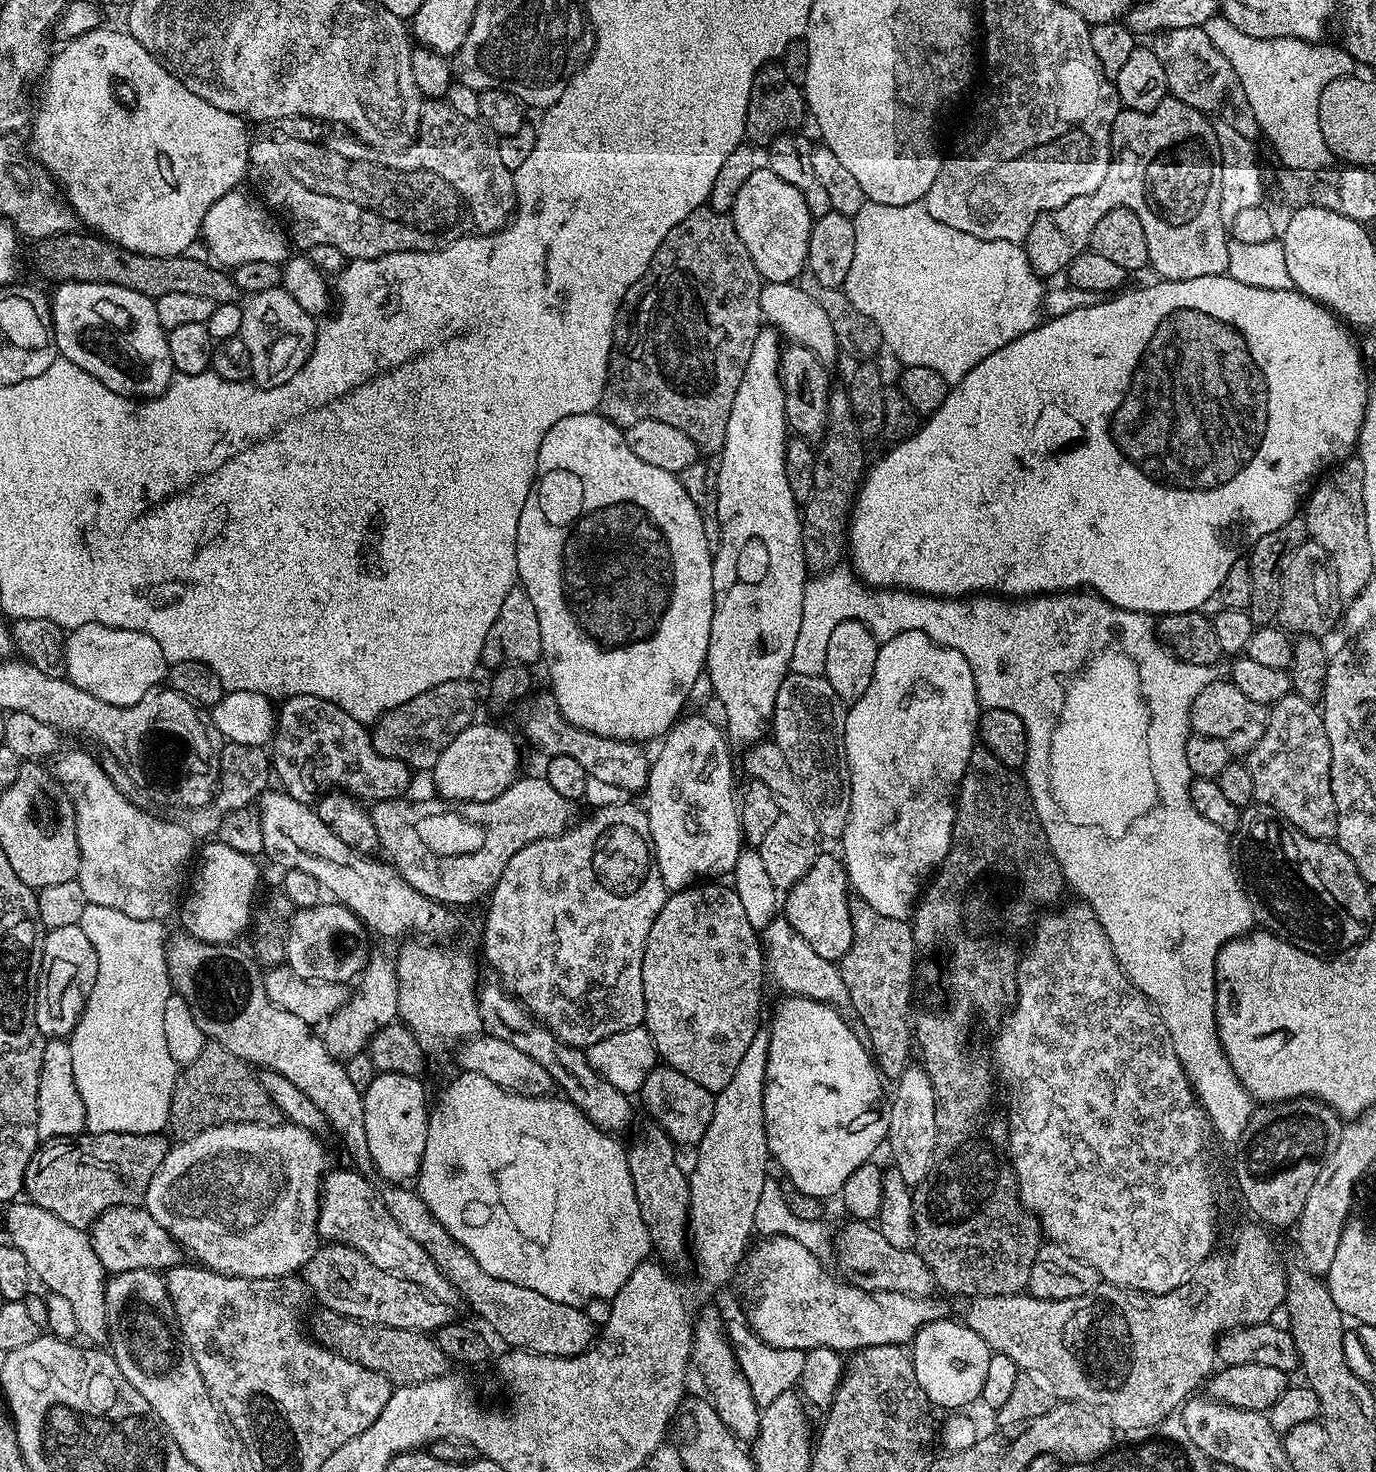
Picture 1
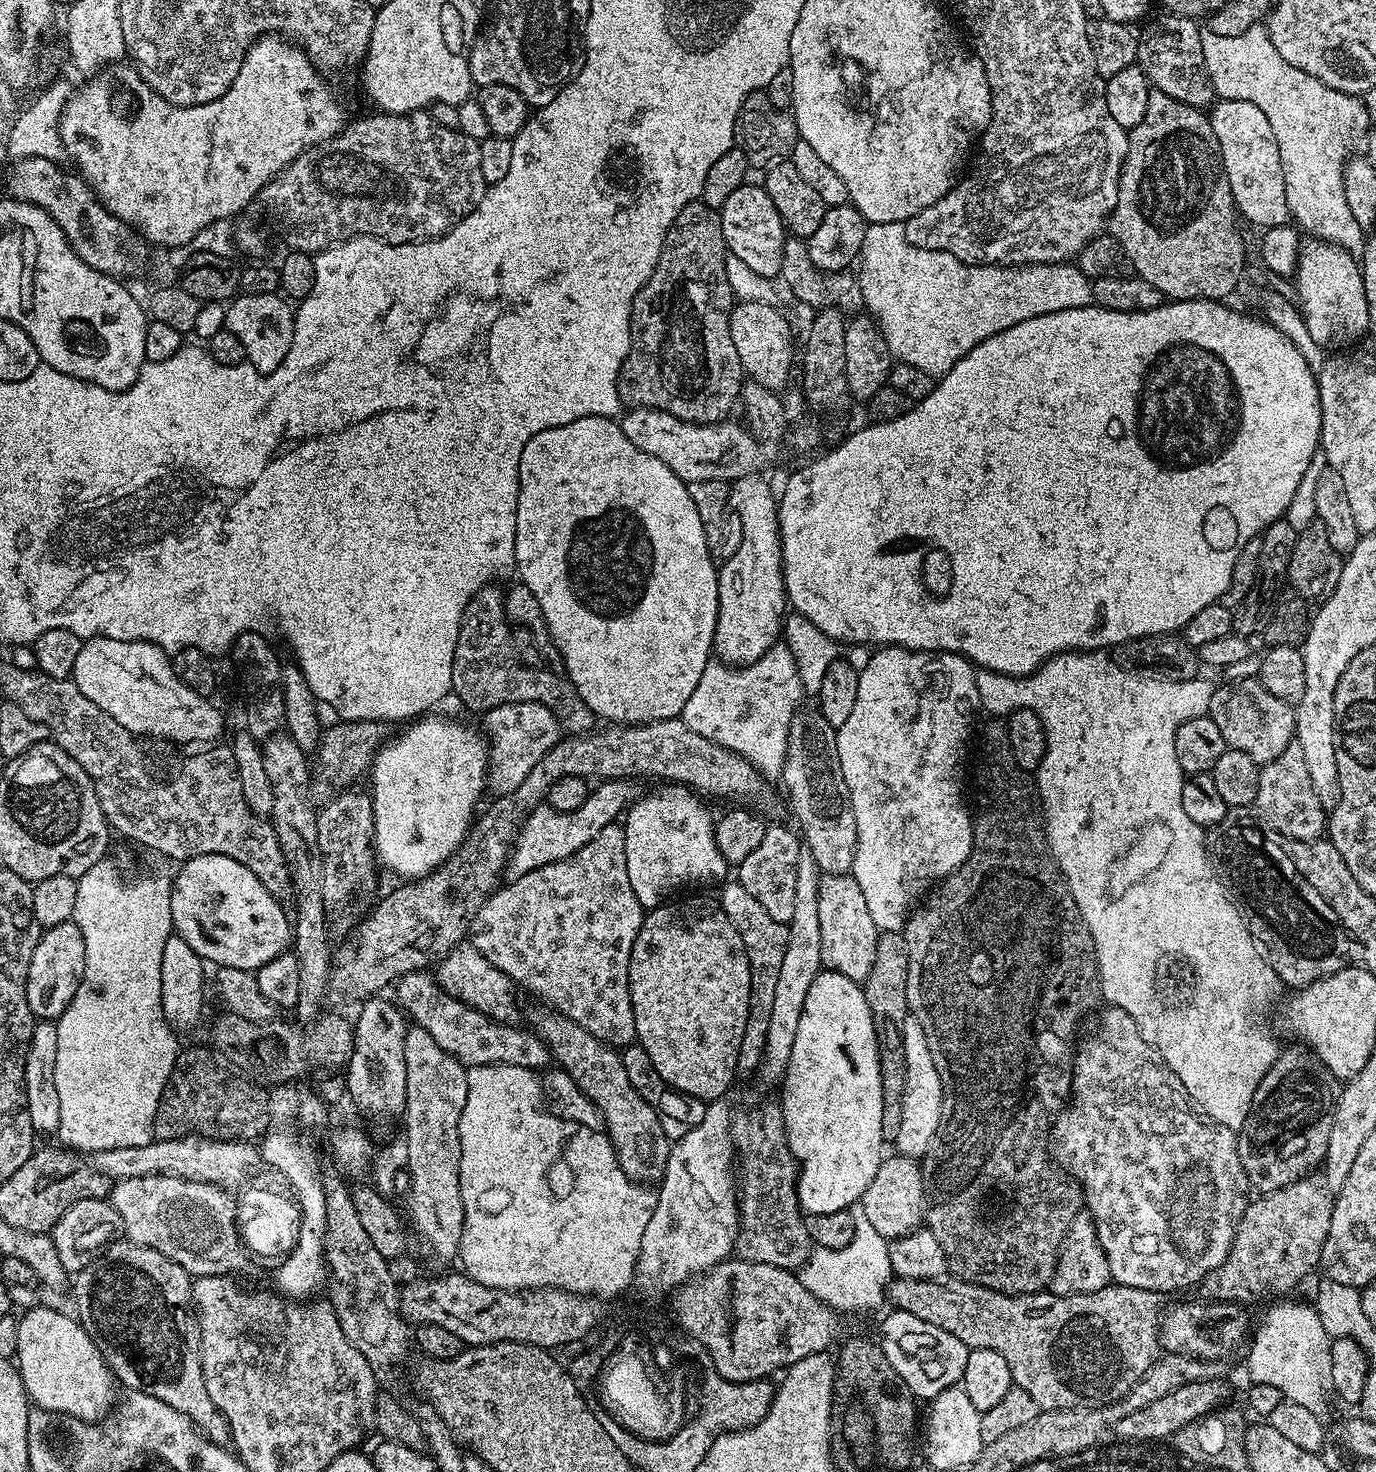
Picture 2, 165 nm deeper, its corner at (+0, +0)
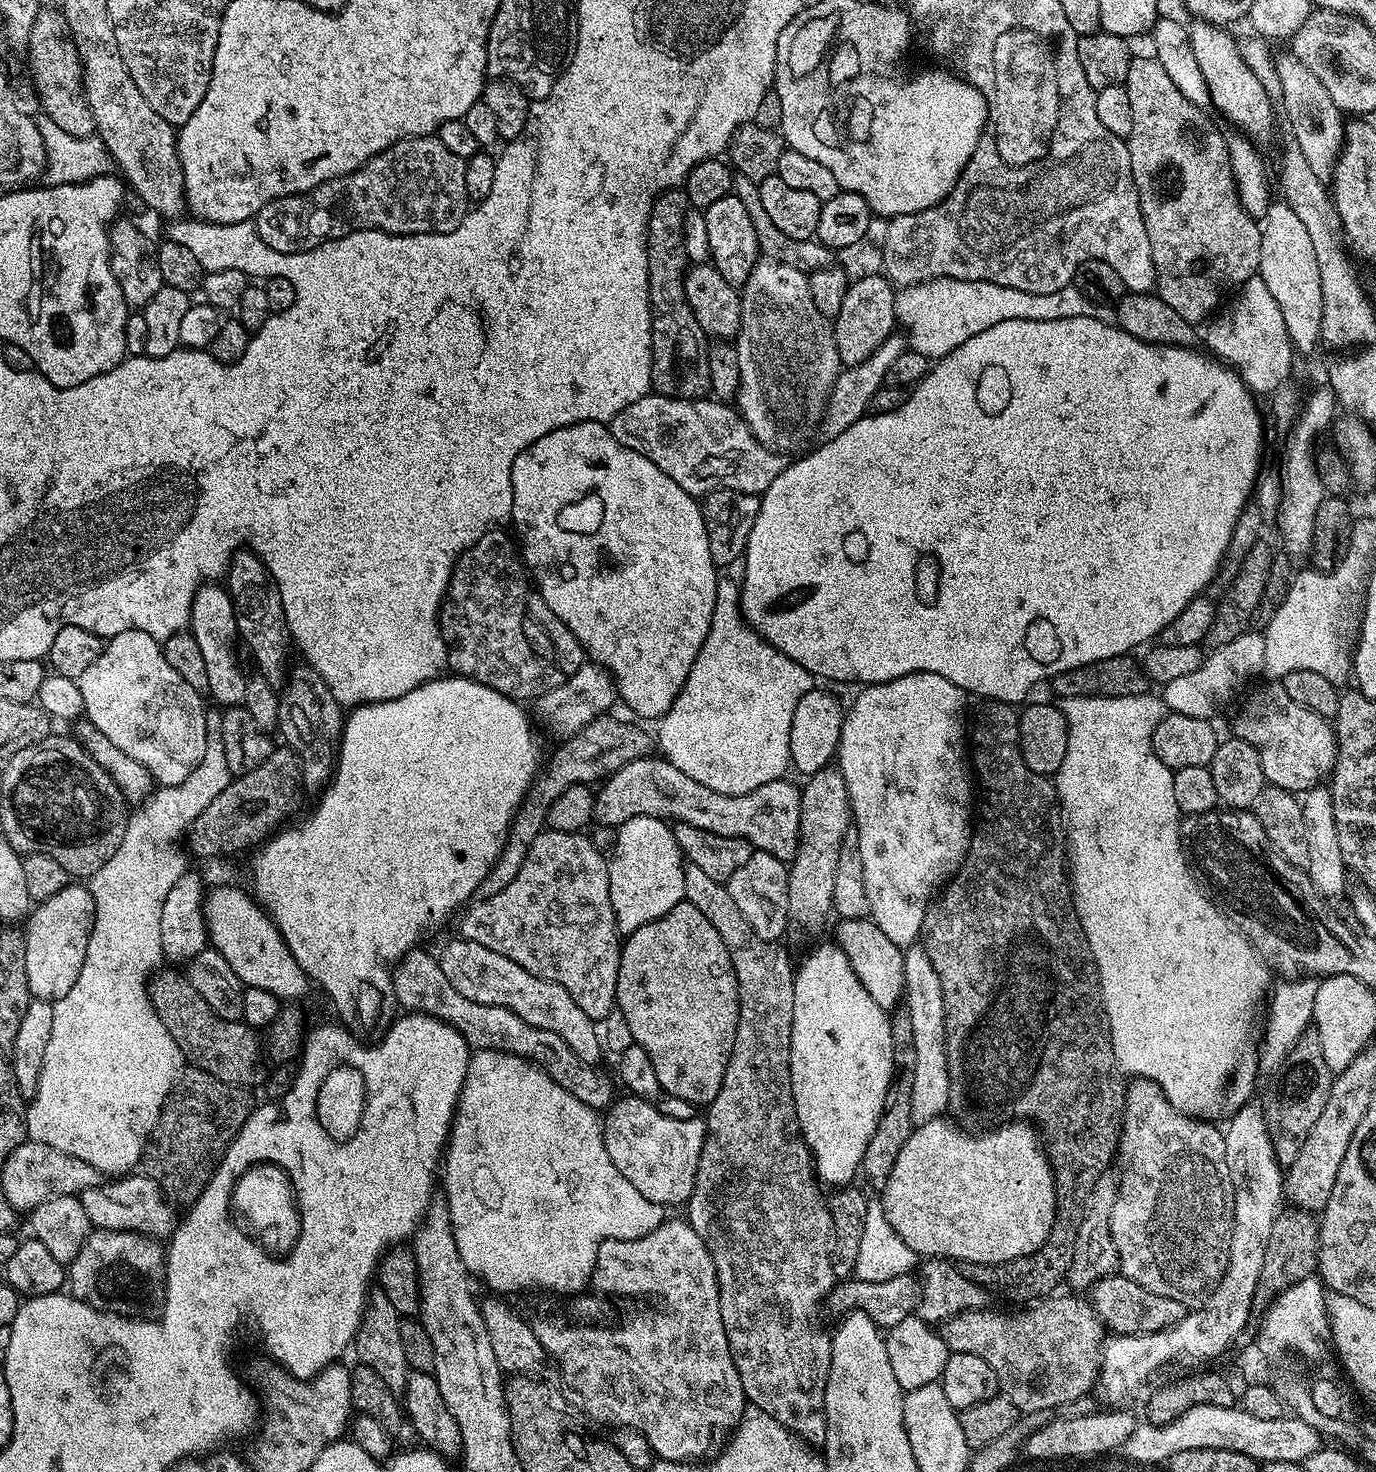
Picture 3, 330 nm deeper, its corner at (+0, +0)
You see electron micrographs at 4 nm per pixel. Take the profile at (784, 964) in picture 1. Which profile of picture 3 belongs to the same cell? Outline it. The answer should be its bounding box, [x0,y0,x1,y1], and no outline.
[684,864,834,1443]

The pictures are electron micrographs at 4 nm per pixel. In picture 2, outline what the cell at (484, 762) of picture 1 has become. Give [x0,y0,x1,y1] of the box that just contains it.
[482,702,562,794]

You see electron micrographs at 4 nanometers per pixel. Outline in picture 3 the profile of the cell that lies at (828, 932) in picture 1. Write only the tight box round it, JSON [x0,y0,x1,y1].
[834,918,905,1013]

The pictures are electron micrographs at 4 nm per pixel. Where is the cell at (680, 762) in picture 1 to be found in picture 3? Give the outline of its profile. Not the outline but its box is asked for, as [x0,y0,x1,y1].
[608,816,686,934]

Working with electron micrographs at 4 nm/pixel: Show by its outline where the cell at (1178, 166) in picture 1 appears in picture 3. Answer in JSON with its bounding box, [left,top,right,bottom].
[1123,55,1262,326]

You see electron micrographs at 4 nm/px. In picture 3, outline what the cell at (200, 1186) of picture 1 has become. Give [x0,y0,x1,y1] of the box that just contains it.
[79,1175,178,1238]

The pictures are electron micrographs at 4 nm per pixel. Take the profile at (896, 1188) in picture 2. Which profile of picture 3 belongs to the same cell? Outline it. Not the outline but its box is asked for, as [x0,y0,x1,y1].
[882,1118,1056,1264]

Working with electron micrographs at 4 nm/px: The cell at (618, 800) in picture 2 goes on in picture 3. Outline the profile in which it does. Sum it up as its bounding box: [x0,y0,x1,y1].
[594,754,802,862]

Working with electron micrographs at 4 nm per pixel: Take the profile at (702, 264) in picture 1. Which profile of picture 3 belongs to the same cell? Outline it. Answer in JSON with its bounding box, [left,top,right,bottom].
[648,187,710,400]

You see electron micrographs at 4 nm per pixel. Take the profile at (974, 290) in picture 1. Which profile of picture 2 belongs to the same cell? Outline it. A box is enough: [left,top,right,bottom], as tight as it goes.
[858,222,1093,378]

